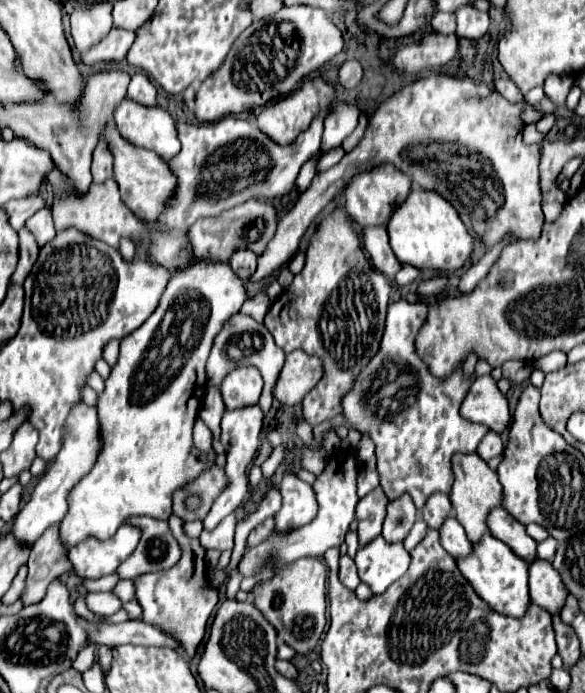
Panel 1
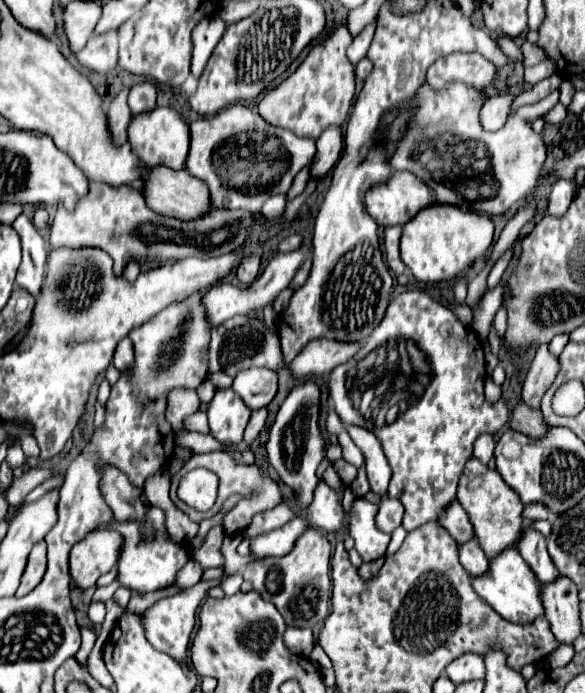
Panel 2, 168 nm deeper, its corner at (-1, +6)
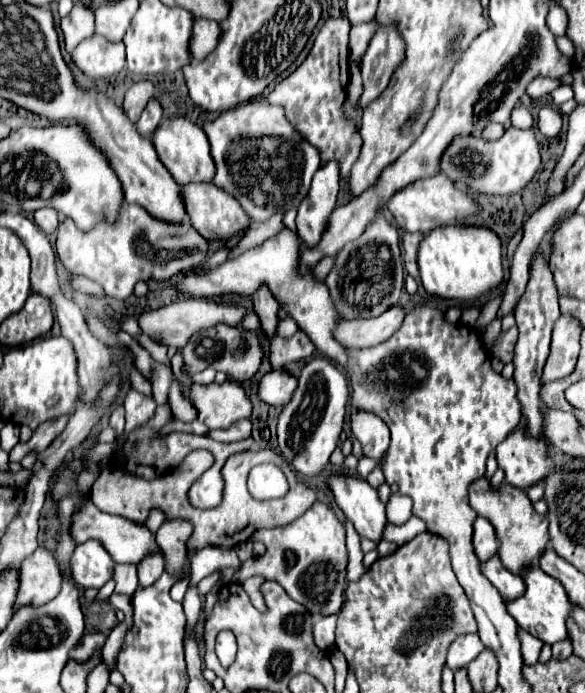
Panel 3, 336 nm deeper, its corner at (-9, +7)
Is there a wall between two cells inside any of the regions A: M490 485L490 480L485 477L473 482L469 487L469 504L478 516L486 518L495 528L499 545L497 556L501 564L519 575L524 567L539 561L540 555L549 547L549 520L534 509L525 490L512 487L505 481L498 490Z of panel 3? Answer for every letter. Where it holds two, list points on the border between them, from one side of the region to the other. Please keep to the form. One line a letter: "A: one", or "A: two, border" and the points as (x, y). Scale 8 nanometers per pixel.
A: one

